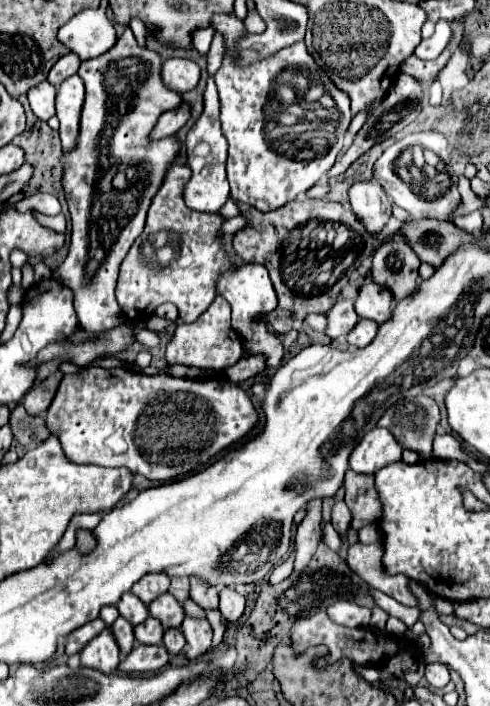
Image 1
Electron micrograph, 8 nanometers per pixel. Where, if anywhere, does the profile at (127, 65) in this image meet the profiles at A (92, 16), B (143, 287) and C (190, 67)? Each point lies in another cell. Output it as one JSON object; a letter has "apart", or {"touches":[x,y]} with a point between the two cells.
{"A":{"touches":[103,52]},"B":{"touches":[133,242]},"C":{"touches":[164,82]}}

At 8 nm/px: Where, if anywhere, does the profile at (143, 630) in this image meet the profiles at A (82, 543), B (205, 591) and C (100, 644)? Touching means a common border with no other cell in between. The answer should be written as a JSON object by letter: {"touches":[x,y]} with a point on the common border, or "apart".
{"A":"apart","B":"apart","C":"apart"}

